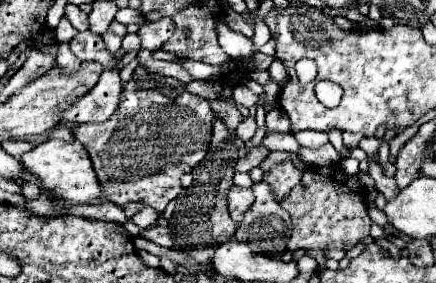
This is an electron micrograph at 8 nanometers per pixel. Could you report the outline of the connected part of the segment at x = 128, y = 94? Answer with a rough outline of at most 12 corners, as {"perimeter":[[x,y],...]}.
{"perimeter":[[131,78],[103,124],[71,128],[131,220],[183,190],[213,136],[211,104]]}

